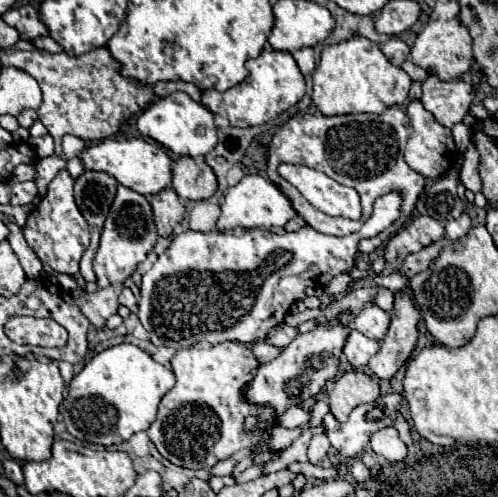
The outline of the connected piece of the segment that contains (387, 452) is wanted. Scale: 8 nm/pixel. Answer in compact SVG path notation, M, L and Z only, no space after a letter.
M385 427L377 433L371 435L371 447L377 455L381 455L383 459L387 459L389 463L397 463L403 461L407 455L407 447L405 443L399 439L399 433L395 427Z

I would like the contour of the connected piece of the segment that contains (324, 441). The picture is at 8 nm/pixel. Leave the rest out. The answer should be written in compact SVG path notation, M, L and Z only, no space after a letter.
M323 433L313 435L313 439L309 443L309 461L313 465L317 465L327 455L327 449L329 449L329 439Z

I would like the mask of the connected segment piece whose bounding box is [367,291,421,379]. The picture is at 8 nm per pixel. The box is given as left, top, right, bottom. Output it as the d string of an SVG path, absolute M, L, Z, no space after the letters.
M411 291L395 297L395 307L391 311L391 325L383 339L379 353L367 363L367 369L379 379L391 379L397 369L409 359L417 343L417 321L419 311L415 307Z

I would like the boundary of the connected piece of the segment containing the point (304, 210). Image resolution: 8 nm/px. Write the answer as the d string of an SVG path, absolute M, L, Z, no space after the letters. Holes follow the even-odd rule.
M389 107L379 115L333 115L333 117L327 117L323 113L297 113L287 123L283 123L281 129L277 129L273 135L273 141L269 145L267 175L285 193L285 197L291 201L297 215L309 227L313 227L319 233L335 235L335 237L345 237L345 235L359 231L363 221L369 219L373 201L379 195L385 195L389 191L401 191L403 193L401 217L379 235L381 241L387 241L411 219L411 213L415 211L415 203L425 187L425 177L417 175L403 161L403 151L405 151L405 143L407 143L409 135L411 135L411 123L409 123L409 117L405 115L403 107ZM281 163L307 165L311 169L331 175L333 179L337 179L343 185L351 185L361 195L363 217L359 221L347 221L347 219L329 217L329 215L317 211L289 181L285 181L277 173L277 167Z

